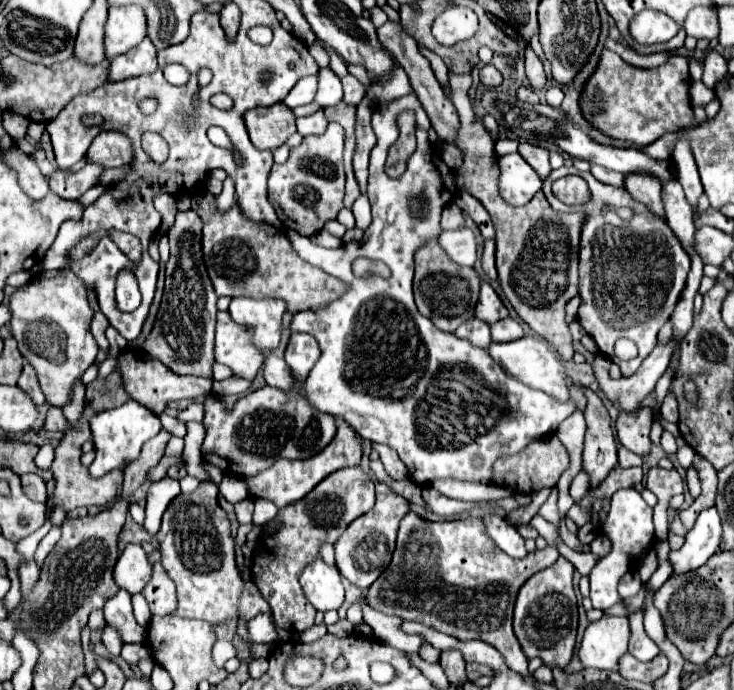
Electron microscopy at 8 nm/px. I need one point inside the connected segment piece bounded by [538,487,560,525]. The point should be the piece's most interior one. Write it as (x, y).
(549, 510)

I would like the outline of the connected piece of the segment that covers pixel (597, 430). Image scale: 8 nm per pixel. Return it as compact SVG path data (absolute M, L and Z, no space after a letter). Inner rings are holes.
M590 389L584 391L588 397L586 417L586 437L582 451L582 471L590 477L590 489L596 489L606 475L618 465L616 437L612 431L612 421L600 397Z

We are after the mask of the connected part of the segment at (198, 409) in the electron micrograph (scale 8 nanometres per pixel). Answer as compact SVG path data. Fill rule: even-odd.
M190 405L188 409L180 411L178 419L184 421L184 423L188 423L188 421L202 421L204 419L204 407L202 405Z

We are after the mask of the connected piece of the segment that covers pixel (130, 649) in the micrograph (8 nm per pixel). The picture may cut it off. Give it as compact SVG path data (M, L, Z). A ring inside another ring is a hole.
M142 641L138 645L124 645L122 659L128 665L138 665L142 659L152 659L152 651L148 651L148 641Z

